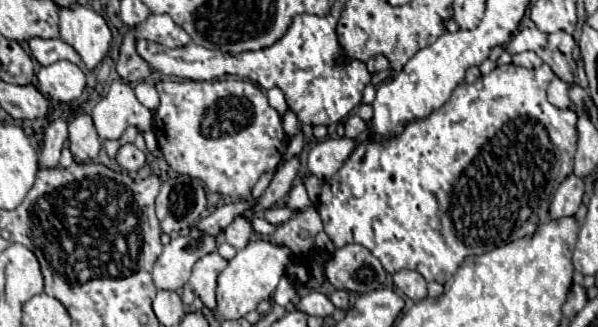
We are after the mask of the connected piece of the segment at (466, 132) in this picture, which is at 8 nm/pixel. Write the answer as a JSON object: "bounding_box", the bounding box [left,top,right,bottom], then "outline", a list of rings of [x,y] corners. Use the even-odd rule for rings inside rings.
{"bounding_box":[316,63,578,285],"outline":[[[512,63],[498,65],[490,75],[482,75],[476,83],[458,85],[454,89],[450,101],[444,107],[434,111],[424,121],[408,123],[402,135],[388,139],[384,143],[378,143],[374,137],[368,137],[360,147],[356,147],[352,151],[352,155],[346,159],[346,163],[340,167],[340,171],[336,175],[332,175],[330,179],[326,179],[322,185],[316,209],[322,215],[324,231],[328,233],[328,237],[334,241],[336,247],[342,247],[346,243],[364,245],[366,249],[370,249],[370,253],[374,257],[380,259],[382,267],[388,273],[396,273],[400,269],[414,269],[426,281],[436,281],[440,285],[444,285],[456,273],[456,269],[464,261],[464,257],[482,255],[500,245],[506,245],[506,243],[512,243],[526,235],[532,235],[538,229],[538,225],[550,221],[548,207],[552,201],[552,191],[556,191],[556,187],[560,187],[560,183],[568,175],[572,175],[574,153],[576,153],[576,143],[578,143],[578,129],[576,129],[578,113],[572,109],[558,109],[546,99],[546,89],[548,89],[552,77],[554,77],[554,73],[548,65],[542,65],[540,69],[526,69],[526,67],[518,67]]]}

